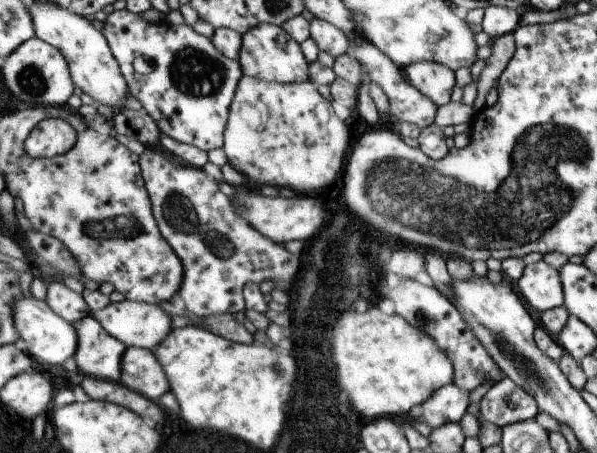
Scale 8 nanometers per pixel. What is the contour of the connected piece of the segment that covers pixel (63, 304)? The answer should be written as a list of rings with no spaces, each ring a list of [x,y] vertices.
[[[60,278],[49,284],[46,301],[55,313],[72,324],[92,315],[84,297],[66,287]]]

